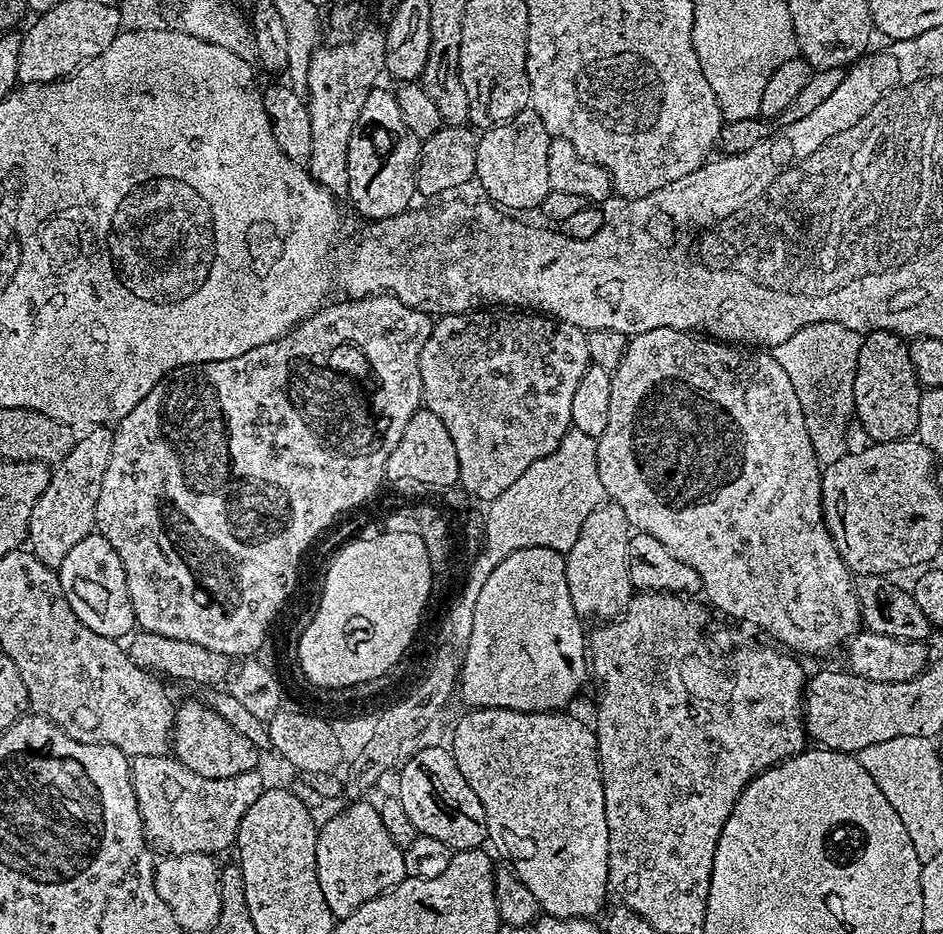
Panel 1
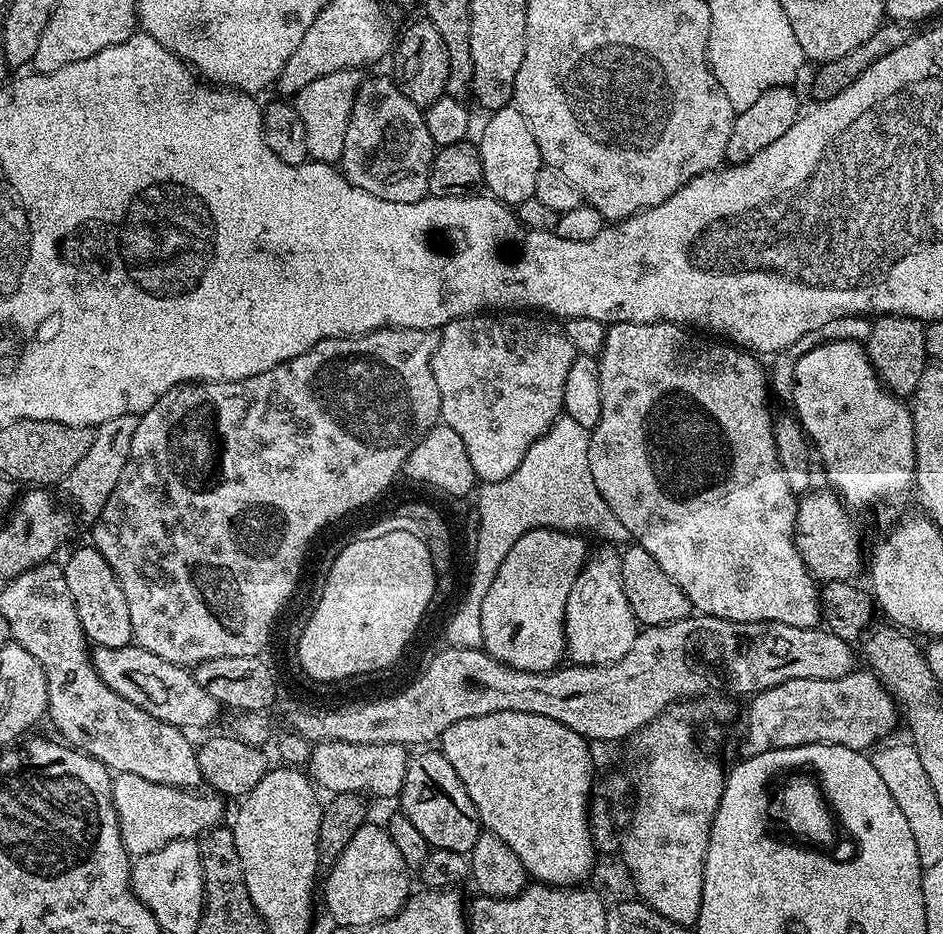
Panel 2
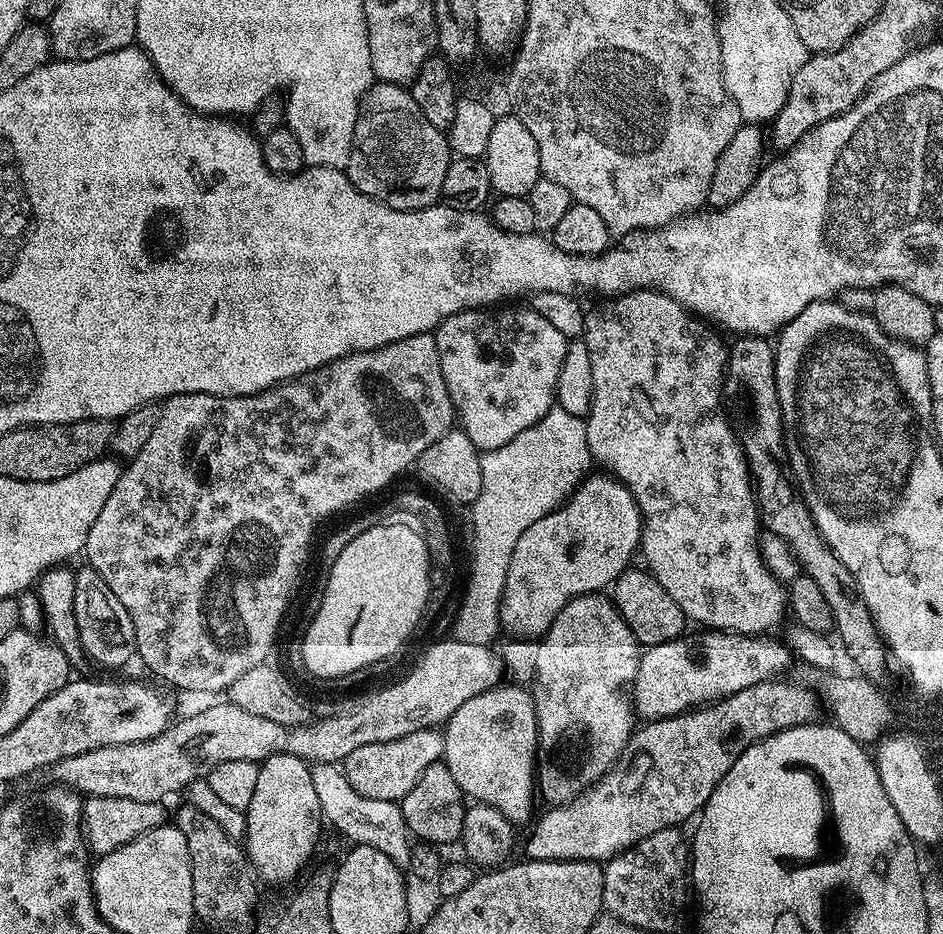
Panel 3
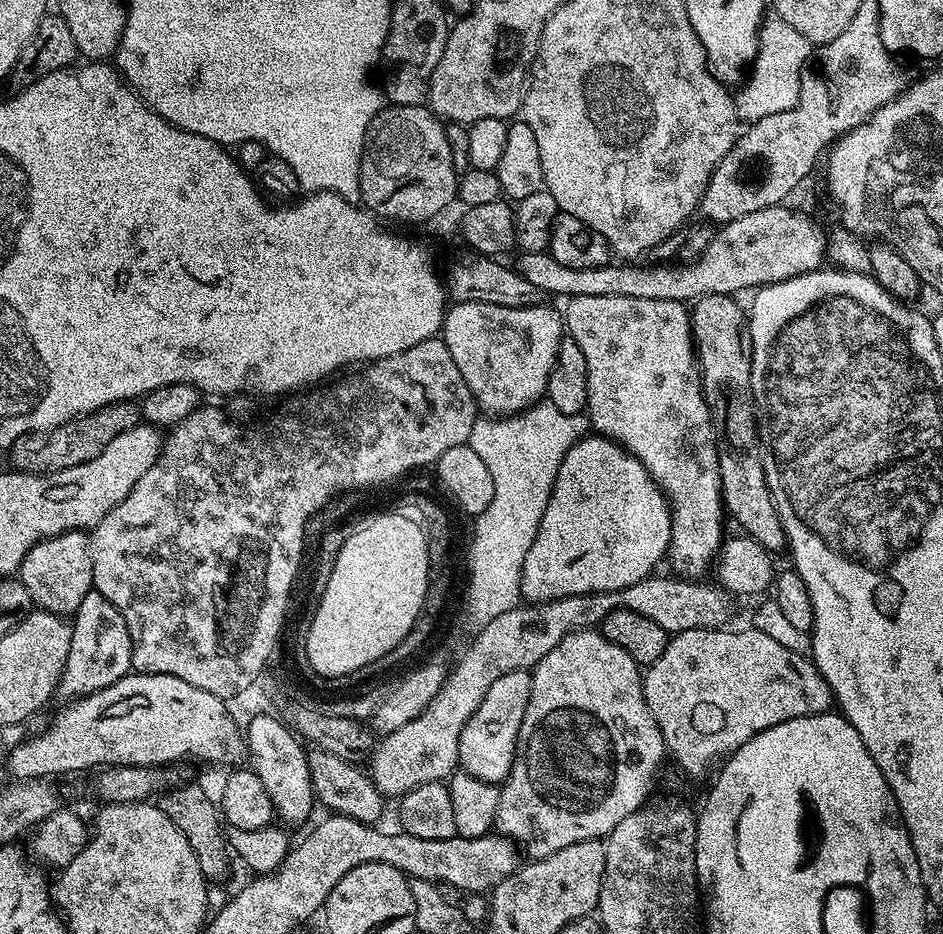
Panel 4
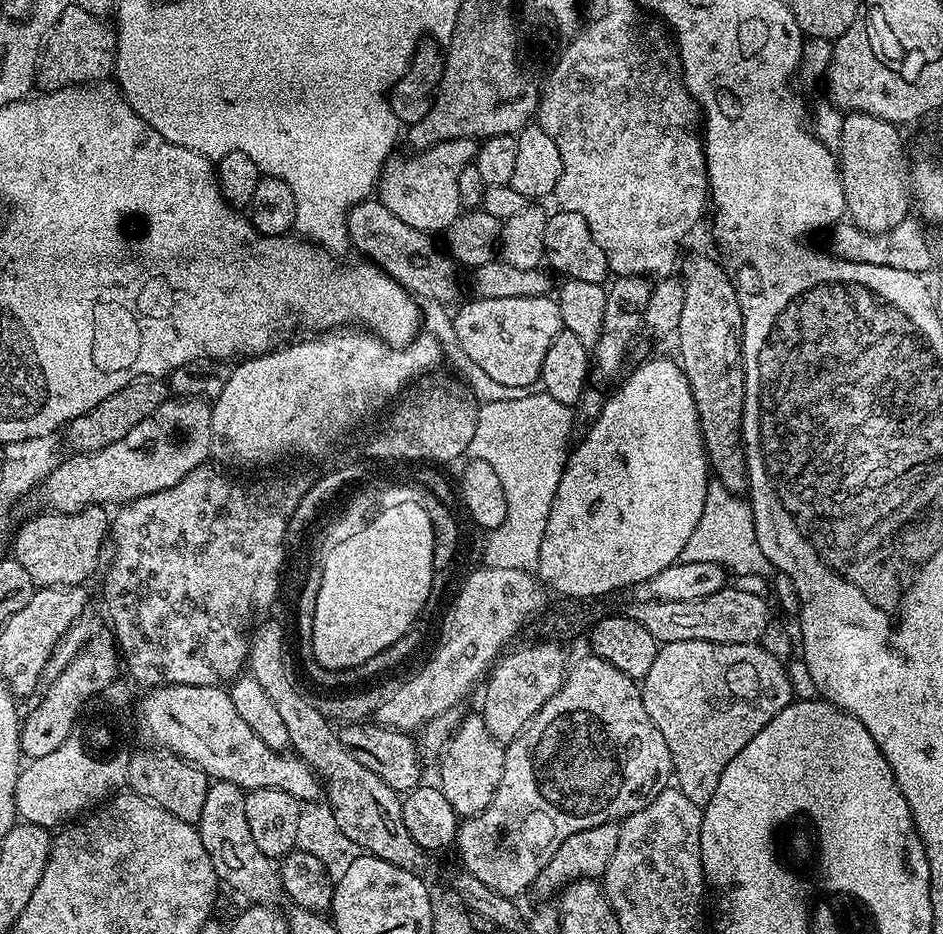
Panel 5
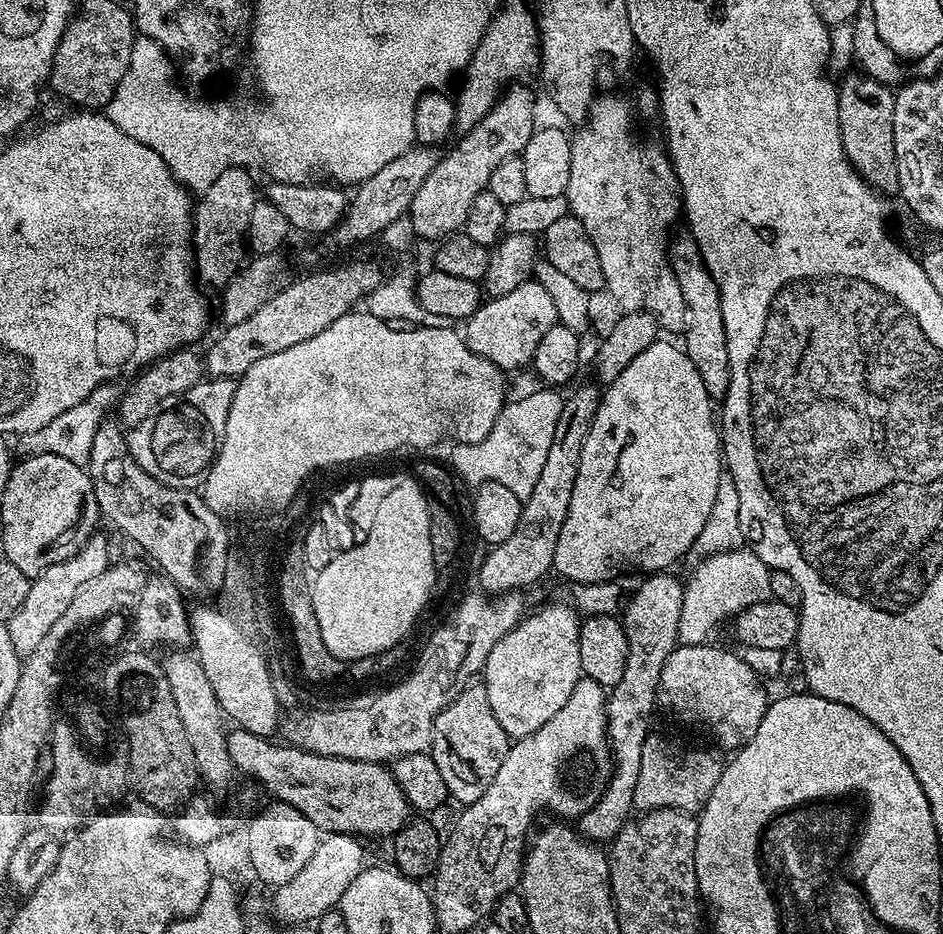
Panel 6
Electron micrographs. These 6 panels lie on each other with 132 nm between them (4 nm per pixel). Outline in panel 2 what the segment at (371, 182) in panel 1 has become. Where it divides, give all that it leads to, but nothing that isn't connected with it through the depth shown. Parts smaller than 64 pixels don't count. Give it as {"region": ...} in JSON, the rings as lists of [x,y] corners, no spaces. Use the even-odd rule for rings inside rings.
{"region":[[[385,76],[367,77],[356,89],[346,126],[342,171],[366,194],[386,198],[386,202],[418,202],[429,195],[428,179],[438,145],[430,138],[423,111],[402,94],[395,79]]]}

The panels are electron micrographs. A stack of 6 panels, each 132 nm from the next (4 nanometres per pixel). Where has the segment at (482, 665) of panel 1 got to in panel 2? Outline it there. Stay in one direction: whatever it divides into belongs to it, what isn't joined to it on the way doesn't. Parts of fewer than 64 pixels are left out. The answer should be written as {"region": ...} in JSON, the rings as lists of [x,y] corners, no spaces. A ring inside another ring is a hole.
{"region":[[[535,528],[510,546],[510,554],[506,554],[502,566],[498,566],[498,574],[494,574],[494,582],[490,582],[486,598],[482,598],[485,652],[512,668],[527,672],[553,671],[565,659],[566,598],[590,555],[590,547],[584,540],[587,539],[583,535],[574,532]]]}

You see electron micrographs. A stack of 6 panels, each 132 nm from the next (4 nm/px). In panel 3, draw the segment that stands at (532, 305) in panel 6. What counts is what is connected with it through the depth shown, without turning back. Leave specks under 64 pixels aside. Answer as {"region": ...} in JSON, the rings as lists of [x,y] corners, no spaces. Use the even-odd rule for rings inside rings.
{"region":[[[531,307],[503,308],[459,312],[441,320],[434,332],[442,378],[446,378],[455,419],[481,452],[506,446],[510,438],[518,438],[522,430],[534,426],[534,422],[554,407],[558,370],[562,370],[562,358],[566,358],[569,342],[569,337],[558,334],[556,327],[550,326],[550,322],[546,322],[542,314],[532,311]]]}

